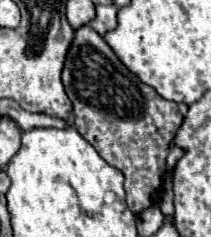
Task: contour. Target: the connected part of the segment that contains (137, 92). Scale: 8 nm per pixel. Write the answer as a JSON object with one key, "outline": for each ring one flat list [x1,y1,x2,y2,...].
{"outline":[[83,26,75,30,73,46,69,48,67,62,63,68,63,84,69,100,73,102,73,124,79,134,99,152,99,156,125,176,127,206,131,212,141,212,157,202,157,188,161,186,161,176,165,170,165,158,169,154,169,142,181,126,181,106,177,102,161,98,151,86,143,84,133,76,123,62,115,56,109,44,91,28]]}

